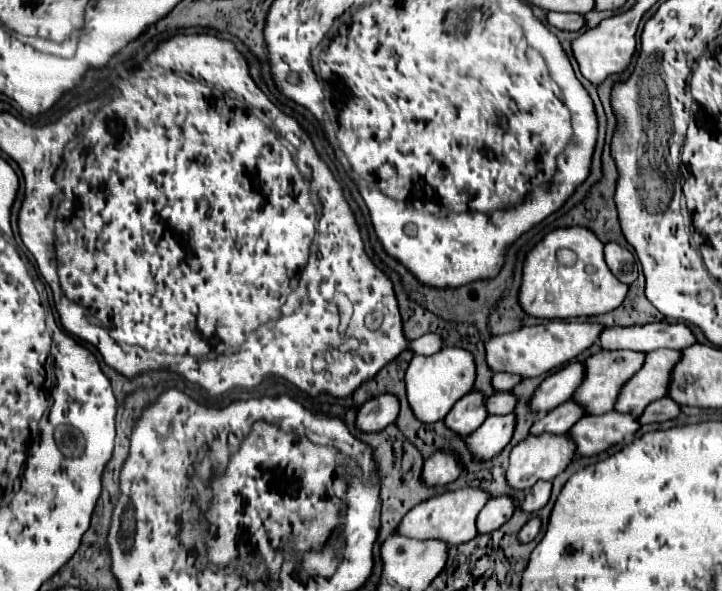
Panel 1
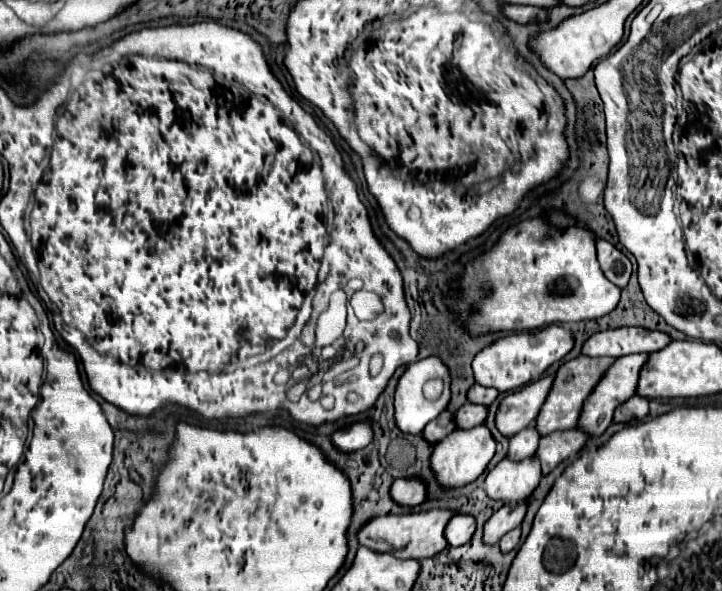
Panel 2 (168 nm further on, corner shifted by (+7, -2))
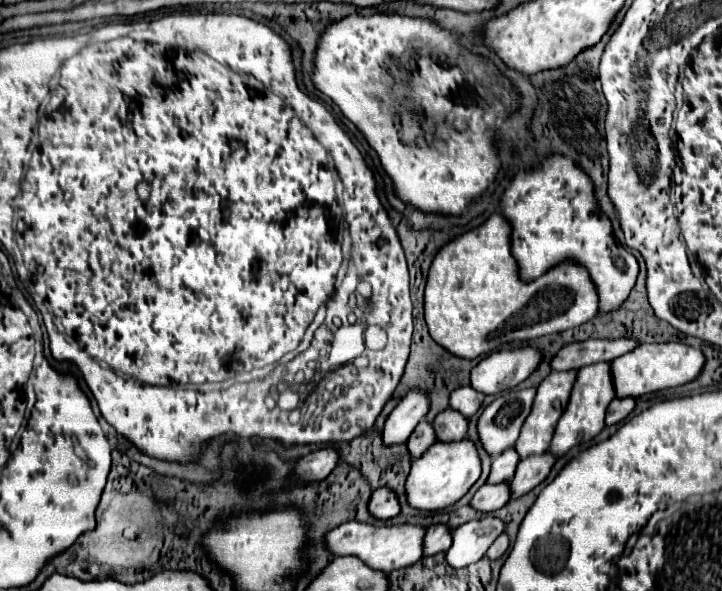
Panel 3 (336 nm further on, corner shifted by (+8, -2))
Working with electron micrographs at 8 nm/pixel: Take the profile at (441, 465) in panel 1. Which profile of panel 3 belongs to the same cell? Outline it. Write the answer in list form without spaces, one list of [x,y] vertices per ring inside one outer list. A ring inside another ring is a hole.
[[[378,488],[372,492],[372,500],[368,502],[368,510],[378,520],[390,520],[400,512],[398,498],[390,488]]]

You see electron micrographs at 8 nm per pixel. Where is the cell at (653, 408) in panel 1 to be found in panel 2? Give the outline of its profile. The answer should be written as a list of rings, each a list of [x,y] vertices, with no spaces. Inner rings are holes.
[[[633,396],[617,408],[613,422],[621,422],[621,424],[641,422],[647,418],[647,414],[649,414],[649,400],[641,398],[641,396]]]

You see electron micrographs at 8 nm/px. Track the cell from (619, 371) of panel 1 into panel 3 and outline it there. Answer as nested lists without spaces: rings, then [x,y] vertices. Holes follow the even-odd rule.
[[[550,372],[542,380],[542,384],[538,386],[534,404],[532,404],[532,412],[526,418],[526,422],[522,426],[522,432],[520,432],[520,438],[514,444],[520,460],[524,460],[528,456],[534,456],[534,454],[544,454],[546,452],[546,448],[550,446],[554,428],[556,428],[556,424],[558,424],[558,420],[560,420],[560,416],[562,416],[562,412],[564,412],[564,408],[568,404],[574,380],[576,380],[576,372]]]

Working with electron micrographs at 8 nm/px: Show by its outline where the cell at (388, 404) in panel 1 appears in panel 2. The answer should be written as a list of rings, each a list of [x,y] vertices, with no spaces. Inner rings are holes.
[[[365,418],[365,420],[359,420],[359,422],[353,422],[353,424],[349,424],[349,426],[339,428],[339,430],[333,432],[331,440],[333,440],[333,444],[335,444],[337,448],[341,448],[343,452],[361,450],[361,448],[365,448],[365,446],[373,440],[371,420]]]

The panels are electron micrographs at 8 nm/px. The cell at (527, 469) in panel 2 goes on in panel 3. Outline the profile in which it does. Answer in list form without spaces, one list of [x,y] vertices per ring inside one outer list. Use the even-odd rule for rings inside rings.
[[[504,482],[504,484],[484,484],[478,488],[478,492],[472,496],[470,500],[470,506],[480,512],[480,514],[490,514],[490,512],[496,512],[498,508],[502,508],[504,504],[508,504],[510,500],[510,488],[508,488],[510,482]]]

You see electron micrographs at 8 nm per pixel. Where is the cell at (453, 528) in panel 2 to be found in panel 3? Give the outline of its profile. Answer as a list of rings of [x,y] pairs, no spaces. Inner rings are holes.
[[[434,524],[426,530],[424,536],[424,556],[434,556],[438,552],[444,552],[444,548],[448,548],[450,544],[452,544],[450,528],[444,524]]]

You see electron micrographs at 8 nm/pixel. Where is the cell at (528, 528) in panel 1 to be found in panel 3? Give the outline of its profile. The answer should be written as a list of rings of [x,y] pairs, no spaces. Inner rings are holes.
[[[500,534],[498,540],[488,548],[486,556],[488,556],[490,560],[496,560],[496,558],[500,558],[506,550],[508,550],[508,536],[506,536],[506,534]]]

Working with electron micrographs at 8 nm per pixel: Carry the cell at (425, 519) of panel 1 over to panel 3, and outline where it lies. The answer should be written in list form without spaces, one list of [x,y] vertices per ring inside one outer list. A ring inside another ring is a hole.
[[[344,522],[332,532],[326,532],[324,546],[332,556],[356,556],[368,568],[380,572],[400,570],[422,558],[422,540],[426,528],[416,524],[398,524],[398,526],[372,526],[362,522]]]

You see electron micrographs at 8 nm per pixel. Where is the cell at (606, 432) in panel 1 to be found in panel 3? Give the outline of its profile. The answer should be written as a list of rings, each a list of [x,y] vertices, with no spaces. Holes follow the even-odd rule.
[[[548,452],[522,460],[516,468],[514,478],[510,480],[510,492],[512,492],[510,500],[516,500],[516,498],[528,494],[532,488],[536,488],[548,476],[554,462],[556,462],[556,458]]]

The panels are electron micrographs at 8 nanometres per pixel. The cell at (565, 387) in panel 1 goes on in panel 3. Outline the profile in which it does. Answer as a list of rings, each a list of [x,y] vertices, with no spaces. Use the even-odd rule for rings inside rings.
[[[536,388],[508,390],[484,408],[478,418],[478,438],[488,456],[498,456],[514,446],[534,396]]]

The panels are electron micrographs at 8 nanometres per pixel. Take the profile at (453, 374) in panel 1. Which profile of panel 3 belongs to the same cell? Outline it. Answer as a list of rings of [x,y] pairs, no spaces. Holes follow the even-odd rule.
[[[410,390],[402,402],[390,412],[382,430],[384,446],[396,446],[408,440],[412,430],[428,412],[428,400],[420,390]]]

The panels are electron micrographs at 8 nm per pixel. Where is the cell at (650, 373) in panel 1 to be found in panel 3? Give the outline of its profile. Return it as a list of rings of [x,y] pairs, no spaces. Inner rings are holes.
[[[600,362],[600,364],[592,364],[588,368],[580,368],[580,372],[576,372],[576,384],[572,388],[566,412],[560,416],[562,420],[556,424],[554,438],[550,442],[548,452],[554,454],[556,458],[560,458],[578,442],[588,442],[594,436],[598,436],[604,428],[604,416],[606,416],[606,408],[608,408],[610,400],[614,400],[610,366],[606,362]]]

